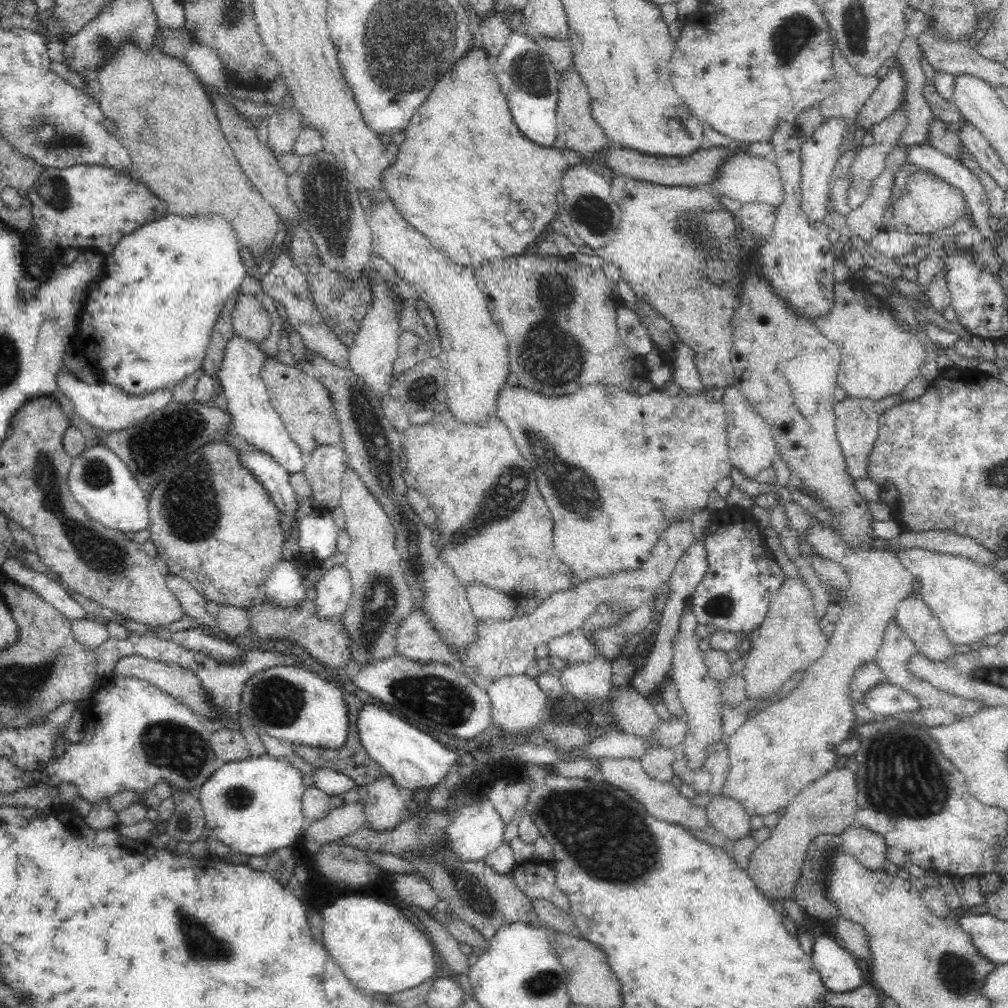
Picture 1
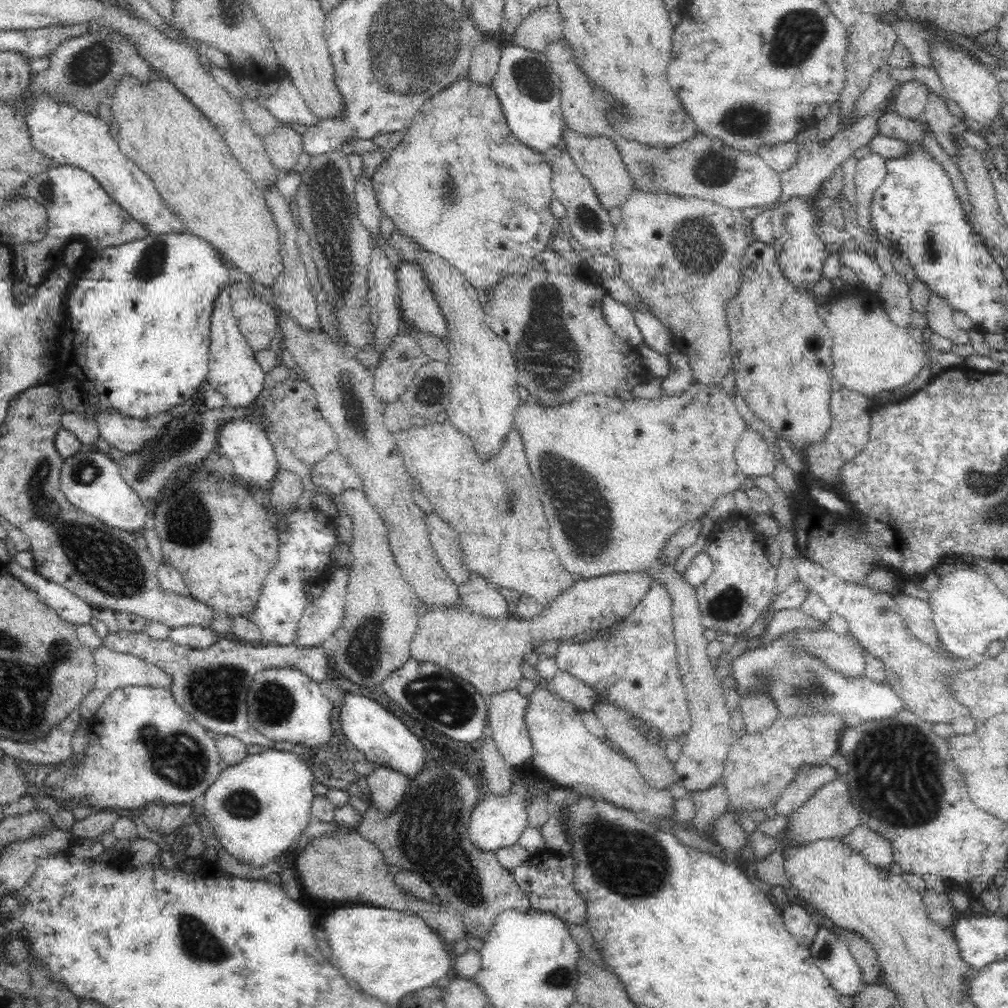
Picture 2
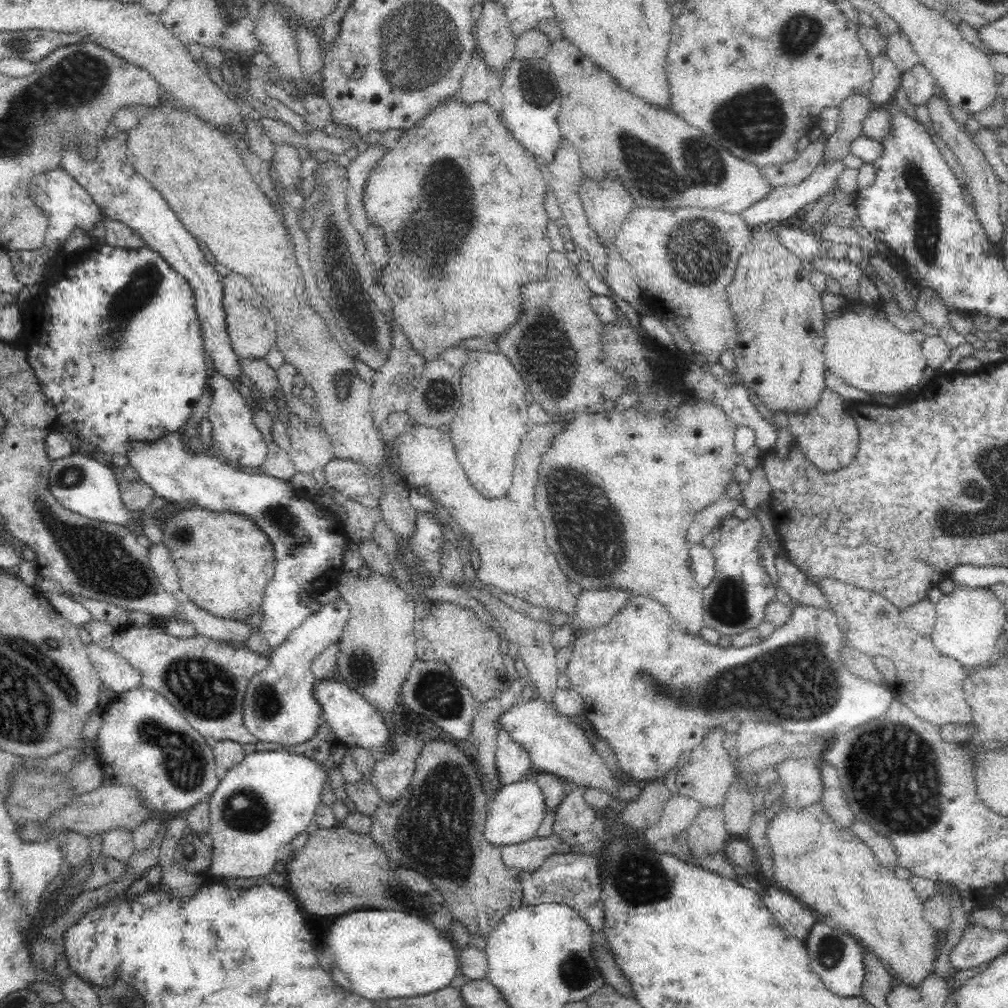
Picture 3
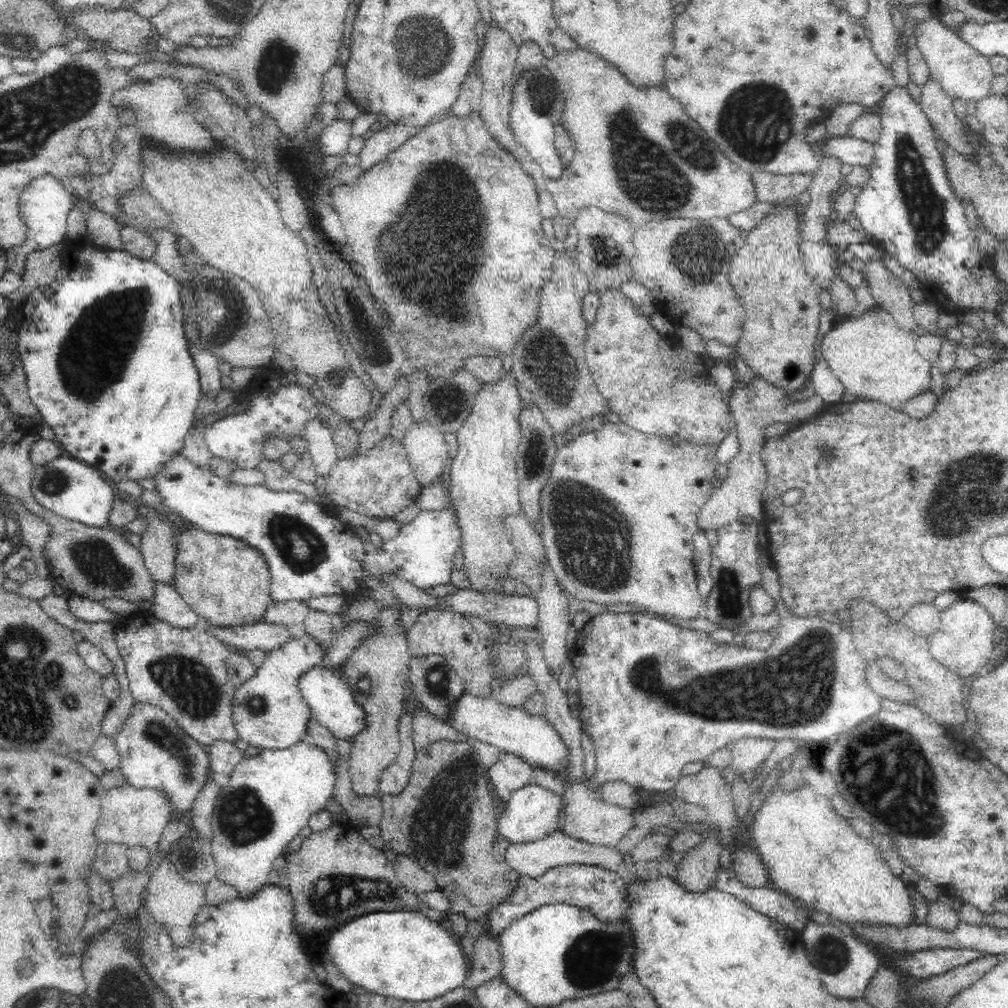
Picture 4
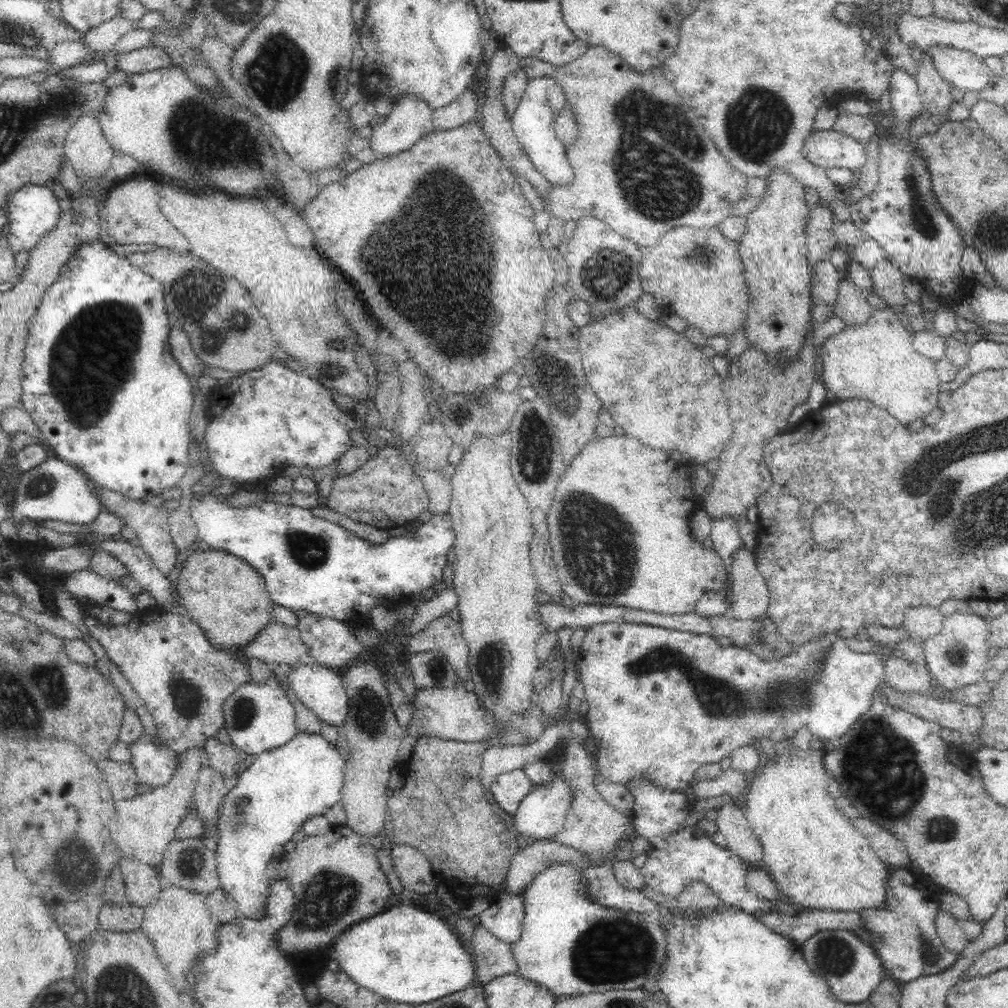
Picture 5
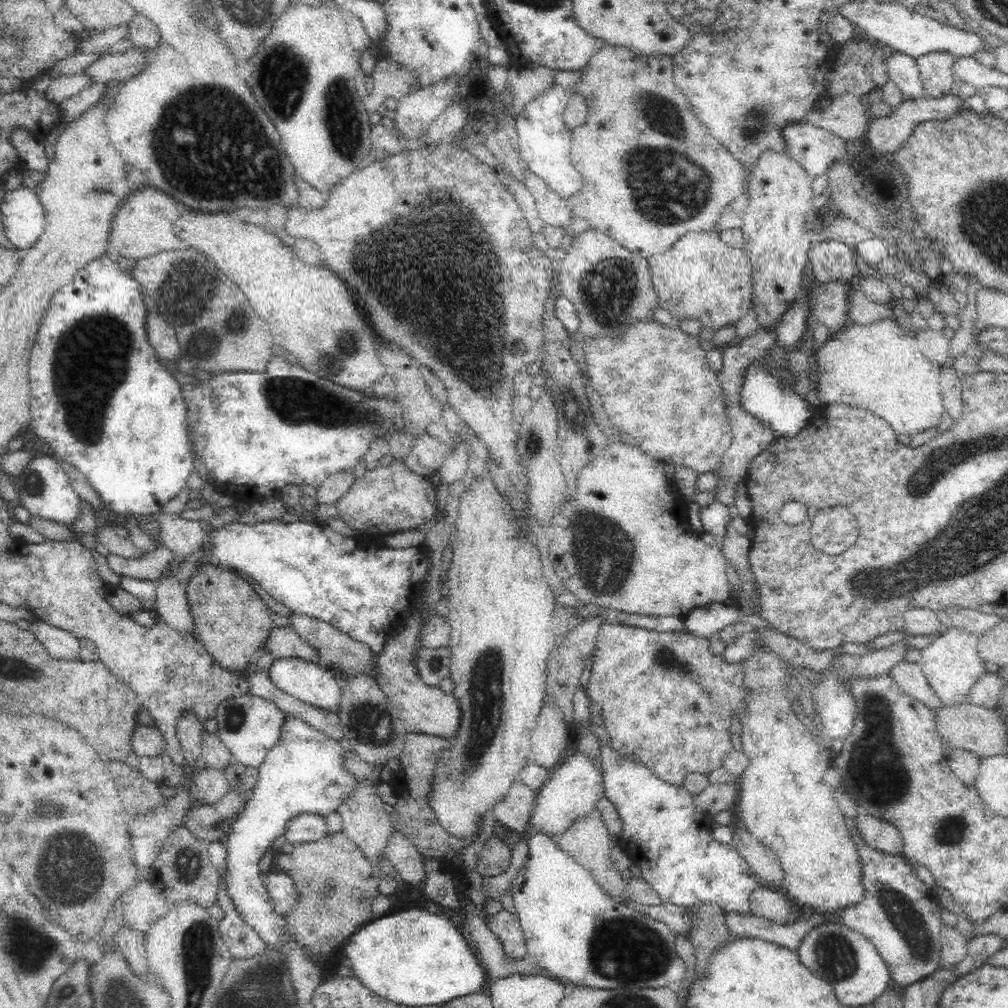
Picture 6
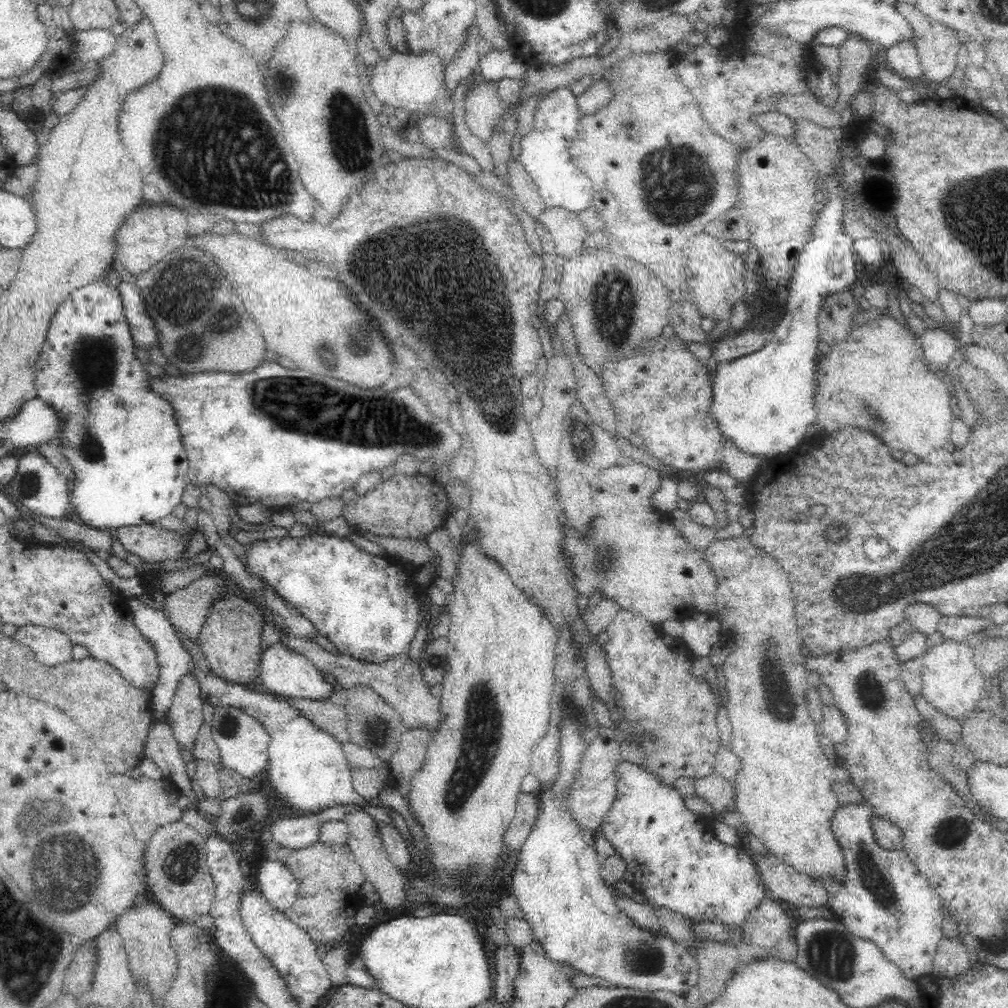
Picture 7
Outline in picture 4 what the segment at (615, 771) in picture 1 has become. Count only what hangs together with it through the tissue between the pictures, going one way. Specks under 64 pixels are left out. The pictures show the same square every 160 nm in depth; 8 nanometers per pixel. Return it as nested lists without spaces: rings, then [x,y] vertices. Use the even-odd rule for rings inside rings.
[[[464,692],[452,706],[451,714],[447,715],[444,722],[460,735],[491,744],[504,753],[515,754],[533,768],[553,771],[558,775],[565,772],[567,752],[560,735],[545,718],[529,716],[522,707],[507,707],[495,697],[481,698]]]

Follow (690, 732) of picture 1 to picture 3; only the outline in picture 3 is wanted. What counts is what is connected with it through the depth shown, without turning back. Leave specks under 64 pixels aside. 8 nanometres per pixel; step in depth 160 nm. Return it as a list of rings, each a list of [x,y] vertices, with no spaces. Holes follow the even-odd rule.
[[[694,398],[693,405],[688,403],[680,407],[672,417],[662,415],[658,417],[646,417],[644,413],[638,413],[636,409],[618,411],[604,411],[603,413],[579,413],[574,420],[562,429],[551,442],[550,448],[545,450],[542,456],[542,466],[538,470],[538,486],[536,486],[536,508],[540,512],[540,518],[546,526],[544,540],[552,555],[556,557],[556,563],[562,569],[570,582],[576,582],[583,590],[620,589],[630,593],[630,596],[647,596],[660,603],[668,611],[668,614],[684,630],[690,634],[699,634],[705,626],[703,621],[703,588],[695,581],[688,566],[689,548],[687,532],[693,523],[694,517],[700,511],[711,506],[716,500],[725,496],[726,484],[732,481],[732,468],[736,466],[736,450],[734,449],[734,430],[737,427],[728,420],[722,407],[718,407],[708,401]],[[712,730],[712,734],[707,734],[703,741],[691,750],[692,760],[690,760],[690,764],[679,770],[675,778],[678,794],[693,798],[702,807],[723,808],[734,777],[734,759],[730,758],[724,749],[724,740],[725,730]]]

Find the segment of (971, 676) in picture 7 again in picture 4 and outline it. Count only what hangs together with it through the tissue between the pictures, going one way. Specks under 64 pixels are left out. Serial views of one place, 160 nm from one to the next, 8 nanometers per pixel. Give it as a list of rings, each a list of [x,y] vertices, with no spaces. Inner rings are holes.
[[[959,599],[946,610],[939,612],[939,617],[941,618],[939,629],[927,637],[928,650],[932,659],[960,678],[976,676],[978,670],[990,662],[990,656],[994,650],[992,638],[997,625],[990,613],[976,601]]]

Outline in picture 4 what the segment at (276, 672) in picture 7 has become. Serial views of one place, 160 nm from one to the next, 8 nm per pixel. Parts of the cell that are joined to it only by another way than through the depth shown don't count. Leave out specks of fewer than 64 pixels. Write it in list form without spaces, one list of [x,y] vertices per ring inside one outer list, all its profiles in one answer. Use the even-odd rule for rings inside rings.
[[[314,666],[304,674],[300,674],[298,688],[309,707],[311,716],[334,738],[349,740],[365,728],[364,710],[355,702],[352,692],[338,670]]]

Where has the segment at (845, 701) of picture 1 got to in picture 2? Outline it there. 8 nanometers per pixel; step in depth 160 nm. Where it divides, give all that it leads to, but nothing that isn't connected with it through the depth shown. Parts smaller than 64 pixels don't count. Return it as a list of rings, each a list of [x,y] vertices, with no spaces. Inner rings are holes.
[[[834,714],[796,720],[779,716],[768,732],[746,734],[734,740],[722,778],[730,807],[751,813],[775,804],[798,769],[825,765],[837,753],[838,738],[845,728],[841,716]]]

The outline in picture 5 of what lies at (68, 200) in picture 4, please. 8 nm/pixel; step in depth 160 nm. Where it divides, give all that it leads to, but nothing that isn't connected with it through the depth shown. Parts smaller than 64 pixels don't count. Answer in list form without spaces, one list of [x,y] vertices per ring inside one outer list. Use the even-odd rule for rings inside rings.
[[[28,183],[10,194],[7,202],[8,241],[12,253],[16,255],[21,250],[33,250],[40,242],[43,234],[53,230],[60,219],[58,201],[50,186],[33,185]]]

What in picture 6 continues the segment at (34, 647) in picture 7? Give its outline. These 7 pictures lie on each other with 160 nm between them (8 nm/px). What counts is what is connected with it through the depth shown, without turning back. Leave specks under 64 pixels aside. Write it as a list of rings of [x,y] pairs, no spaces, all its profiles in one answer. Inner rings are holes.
[[[38,620],[30,622],[27,630],[36,635],[36,639],[44,645],[50,657],[69,661],[79,660],[79,638],[71,632]]]

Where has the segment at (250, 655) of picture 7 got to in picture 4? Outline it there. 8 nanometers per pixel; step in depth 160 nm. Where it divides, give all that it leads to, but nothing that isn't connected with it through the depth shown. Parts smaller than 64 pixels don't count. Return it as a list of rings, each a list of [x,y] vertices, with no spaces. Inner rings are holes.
[[[195,527],[176,538],[173,587],[200,618],[214,627],[261,623],[271,600],[271,578],[262,555],[234,537],[208,534]]]

